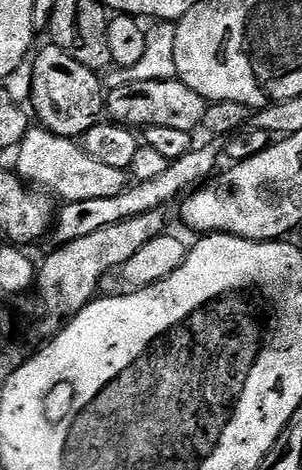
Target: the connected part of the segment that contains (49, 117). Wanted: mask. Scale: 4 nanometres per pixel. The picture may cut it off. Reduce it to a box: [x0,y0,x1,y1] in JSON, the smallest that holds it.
[29,44,103,140]

